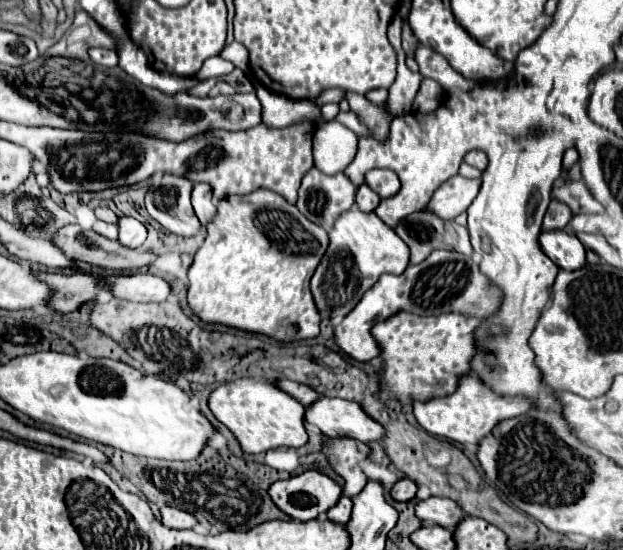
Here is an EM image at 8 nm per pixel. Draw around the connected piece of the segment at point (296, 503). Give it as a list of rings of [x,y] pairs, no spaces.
[[[306,470],[268,488],[274,504],[294,520],[312,520],[332,508],[342,488],[318,470]]]

